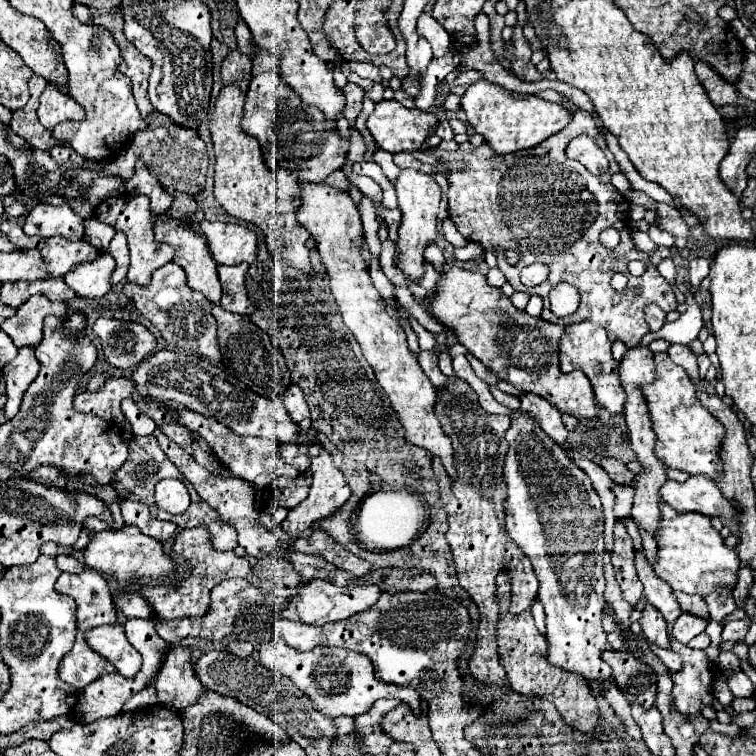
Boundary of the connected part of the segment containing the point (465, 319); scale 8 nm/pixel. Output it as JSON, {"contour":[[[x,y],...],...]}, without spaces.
{"contour":[[[444,263],[436,291],[424,297],[424,301],[428,303],[426,311],[452,331],[458,343],[496,373],[498,379],[508,381],[520,391],[544,397],[562,413],[574,417],[596,415],[598,407],[588,377],[580,370],[571,373],[560,371],[558,343],[564,335],[564,327],[544,321],[542,317],[530,317],[526,311],[516,309],[502,289],[488,285],[484,273]]]}

